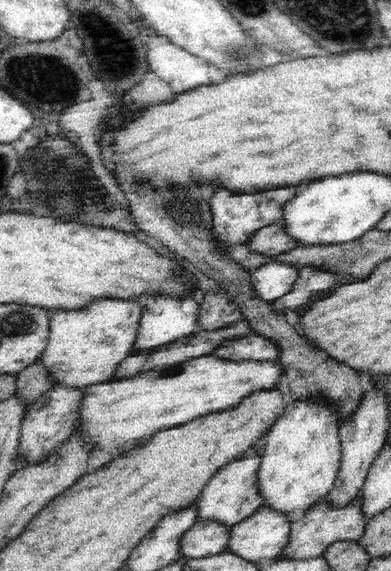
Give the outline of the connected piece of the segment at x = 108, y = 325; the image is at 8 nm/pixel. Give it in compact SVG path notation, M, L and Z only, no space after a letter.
M103 299L91 301L79 309L57 309L51 313L47 349L41 355L41 362L51 372L55 383L61 386L84 387L92 384L101 384L115 374L121 361L124 361L132 352L141 321L141 305L139 299Z

